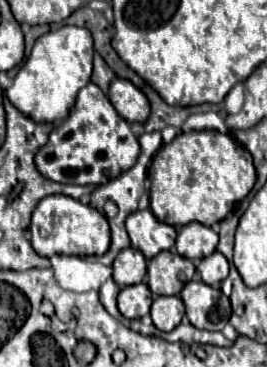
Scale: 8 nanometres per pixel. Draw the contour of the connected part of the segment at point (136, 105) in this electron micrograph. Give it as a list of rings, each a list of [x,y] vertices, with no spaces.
[[[116,78],[110,84],[108,98],[114,104],[116,112],[128,120],[128,122],[146,122],[150,114],[148,98],[130,82],[124,78]]]

